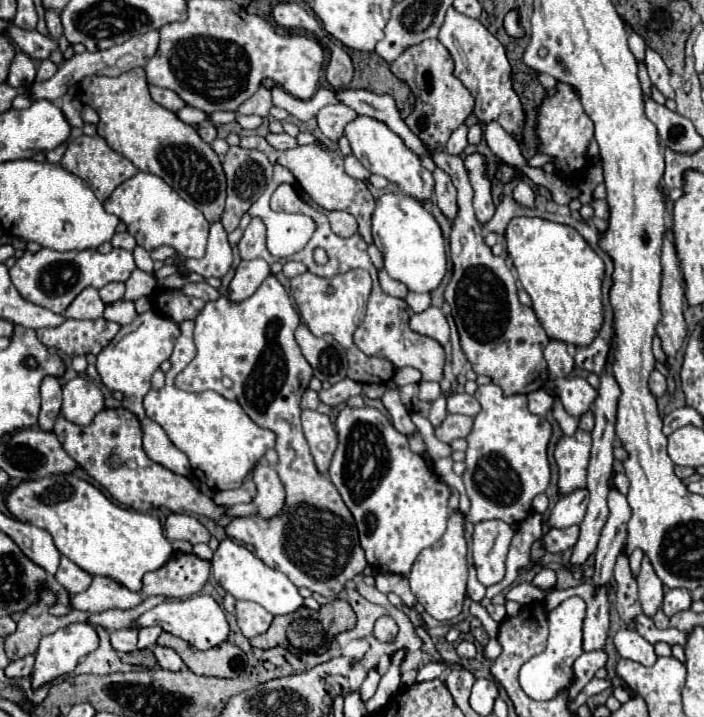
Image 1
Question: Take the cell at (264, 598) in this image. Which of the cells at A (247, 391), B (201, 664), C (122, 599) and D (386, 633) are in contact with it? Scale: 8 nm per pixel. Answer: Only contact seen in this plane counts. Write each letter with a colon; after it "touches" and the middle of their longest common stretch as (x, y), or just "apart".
A: touches (263, 561)
B: apart
C: apart
D: apart

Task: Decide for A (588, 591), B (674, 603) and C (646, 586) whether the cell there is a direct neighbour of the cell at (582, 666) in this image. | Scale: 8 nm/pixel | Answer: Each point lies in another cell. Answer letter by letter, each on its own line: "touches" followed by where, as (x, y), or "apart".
A: touches (592, 650)
B: apart
C: apart

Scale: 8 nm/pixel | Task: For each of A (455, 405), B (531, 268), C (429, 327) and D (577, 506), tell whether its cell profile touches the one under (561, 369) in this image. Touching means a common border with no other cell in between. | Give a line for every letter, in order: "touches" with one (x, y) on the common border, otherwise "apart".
A: apart
B: touches (562, 341)
C: apart
D: apart

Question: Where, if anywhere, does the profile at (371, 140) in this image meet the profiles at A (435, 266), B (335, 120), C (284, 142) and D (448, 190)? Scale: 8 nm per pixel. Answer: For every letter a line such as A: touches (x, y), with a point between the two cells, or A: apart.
A: touches (413, 197)
B: touches (347, 123)
C: apart
D: touches (433, 185)

